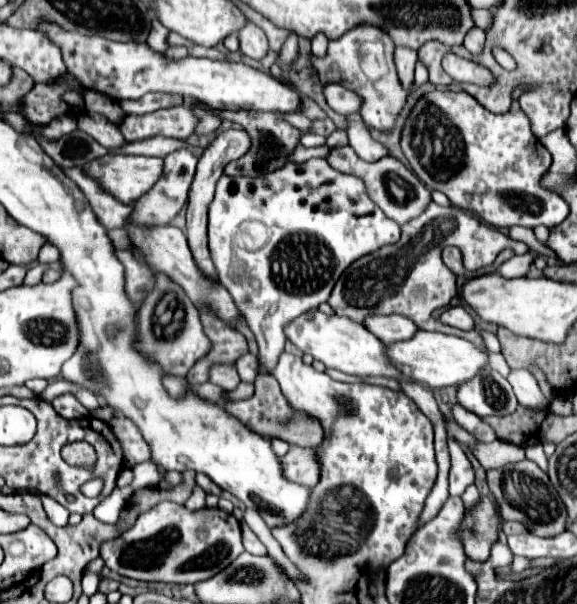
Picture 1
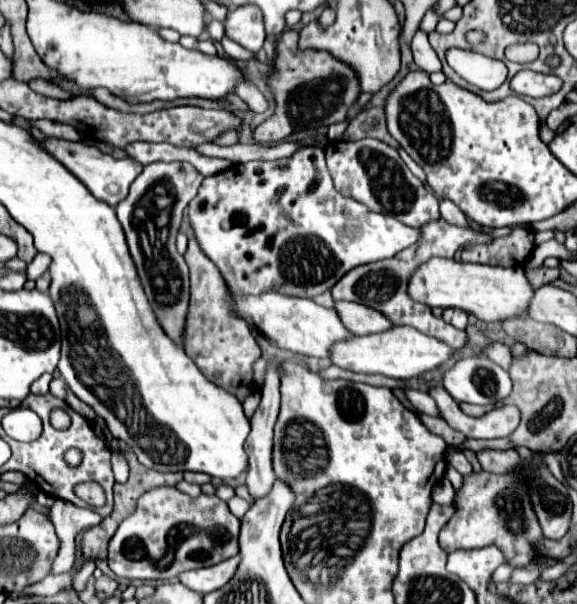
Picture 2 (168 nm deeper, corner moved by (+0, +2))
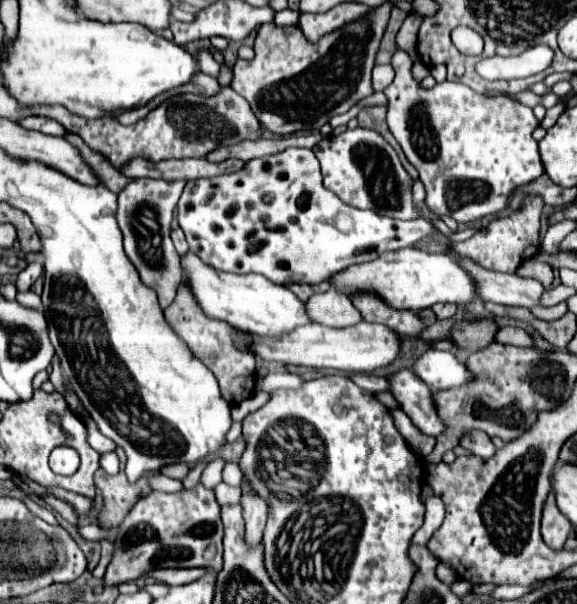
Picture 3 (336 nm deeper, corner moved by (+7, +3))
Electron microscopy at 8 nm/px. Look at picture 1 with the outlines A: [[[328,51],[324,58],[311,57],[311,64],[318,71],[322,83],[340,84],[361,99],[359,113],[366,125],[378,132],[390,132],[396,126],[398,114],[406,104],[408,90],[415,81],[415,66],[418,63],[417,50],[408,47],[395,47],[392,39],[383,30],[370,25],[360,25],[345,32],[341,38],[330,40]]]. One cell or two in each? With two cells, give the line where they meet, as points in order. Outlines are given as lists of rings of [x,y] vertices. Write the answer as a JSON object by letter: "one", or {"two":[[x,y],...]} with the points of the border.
{"A":{"two":[[395,47],[392,58],[396,76],[400,86],[407,91]]}}

